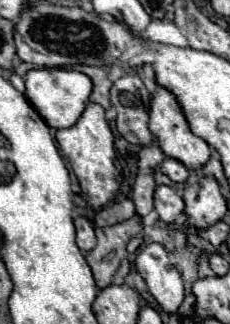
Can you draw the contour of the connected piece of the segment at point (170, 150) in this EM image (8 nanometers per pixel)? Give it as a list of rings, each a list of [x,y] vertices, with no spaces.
[[[157,84],[155,94],[151,98],[149,114],[151,114],[149,128],[151,128],[153,136],[157,138],[161,150],[165,152],[165,156],[171,156],[171,158],[183,162],[191,170],[201,168],[209,160],[209,144],[203,142],[203,138],[191,134],[191,128],[189,128],[189,122],[183,114],[183,108],[179,106],[179,102],[175,102],[175,94],[171,94],[171,90],[163,90],[163,86]]]

